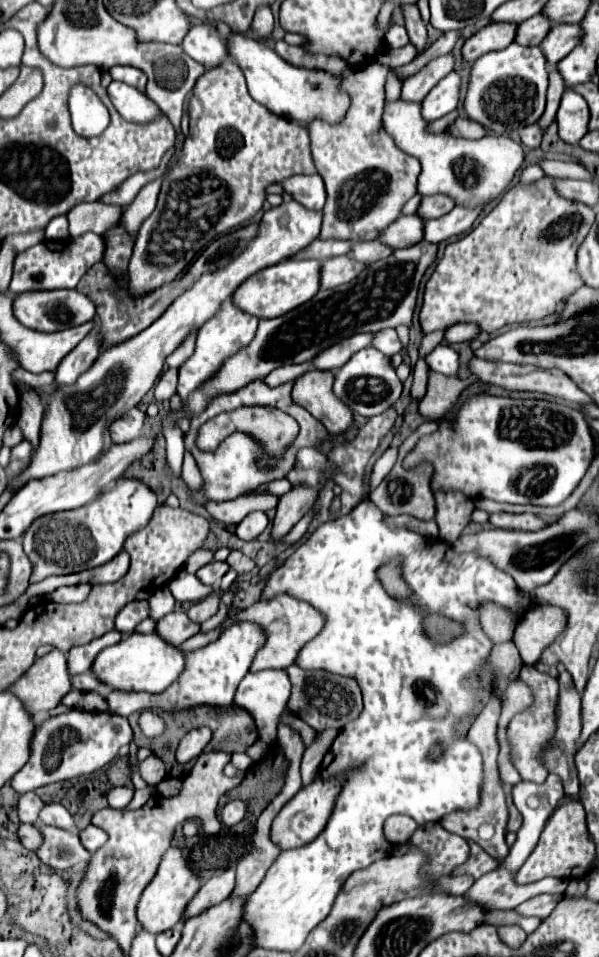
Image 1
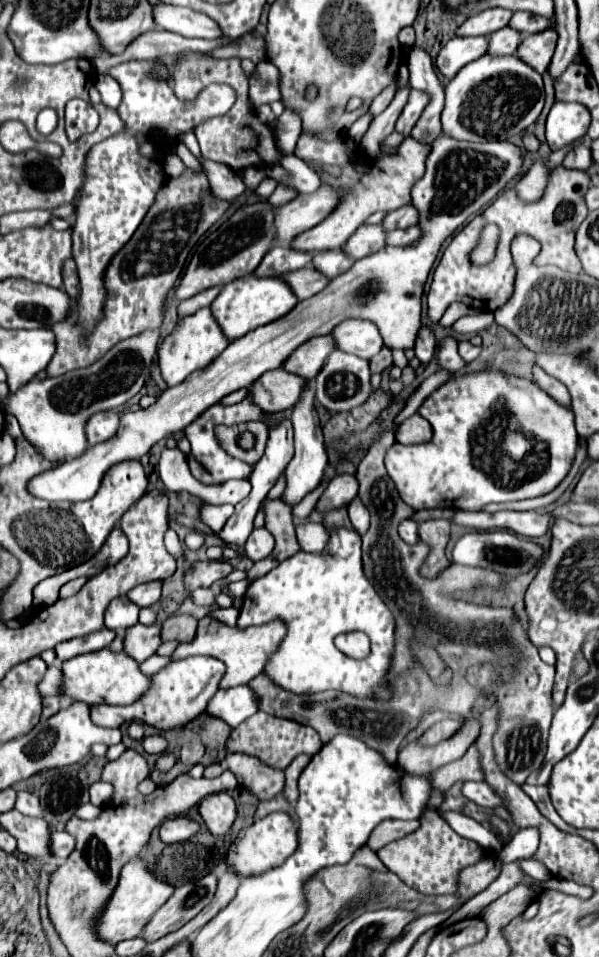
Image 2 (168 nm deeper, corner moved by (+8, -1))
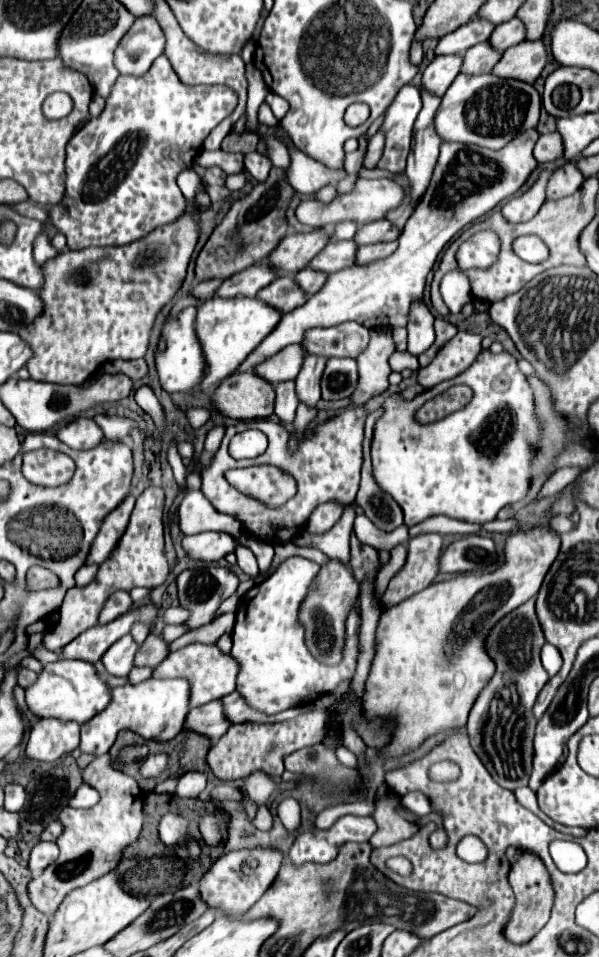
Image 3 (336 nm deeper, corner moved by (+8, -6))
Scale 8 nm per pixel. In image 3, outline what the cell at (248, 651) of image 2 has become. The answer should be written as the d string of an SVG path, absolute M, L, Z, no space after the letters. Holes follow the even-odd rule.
M192 642L176 652L172 652L160 666L154 670L154 678L188 678L192 684L192 698L190 706L202 706L208 704L216 698L224 698L226 694L236 690L236 676L238 676L238 660L230 654L220 652L216 644L202 644L202 642Z

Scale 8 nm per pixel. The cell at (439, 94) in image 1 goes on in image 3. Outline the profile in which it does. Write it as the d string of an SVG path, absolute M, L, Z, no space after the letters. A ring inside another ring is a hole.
M408 84L396 94L382 122L382 130L386 134L386 146L376 168L388 172L404 172L406 158L410 152L412 124L420 108L422 108L422 100L420 100L420 90L416 86Z

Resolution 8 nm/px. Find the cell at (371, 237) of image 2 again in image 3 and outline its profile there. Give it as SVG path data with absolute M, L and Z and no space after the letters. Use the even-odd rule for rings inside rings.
M340 240L340 242L330 242L312 262L310 266L314 270L332 274L344 268L350 268L352 264L356 264L356 252L358 252L358 244L354 240Z

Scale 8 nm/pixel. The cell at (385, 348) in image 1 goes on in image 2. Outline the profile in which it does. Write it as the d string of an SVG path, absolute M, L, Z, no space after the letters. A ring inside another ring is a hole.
M346 319L338 323L330 335L336 343L336 349L354 353L362 359L370 359L384 345L380 333L376 331L376 325L362 319Z

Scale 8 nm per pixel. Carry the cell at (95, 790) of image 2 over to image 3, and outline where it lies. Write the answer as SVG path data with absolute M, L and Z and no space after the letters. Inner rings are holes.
M82 784L80 790L76 792L76 796L72 798L70 806L72 806L72 808L92 808L92 806L98 804L98 800L100 800L98 790L94 790L94 788L88 786L88 784Z

